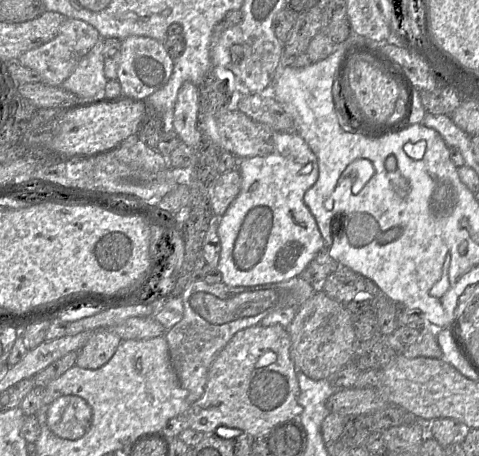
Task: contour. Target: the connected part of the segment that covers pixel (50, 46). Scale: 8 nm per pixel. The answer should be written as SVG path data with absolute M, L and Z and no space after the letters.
M65 19L58 34L49 42L26 51L18 61L32 70L37 71L42 82L51 86L61 86L69 77L78 62L89 53L99 40L100 34L96 28L79 19Z

